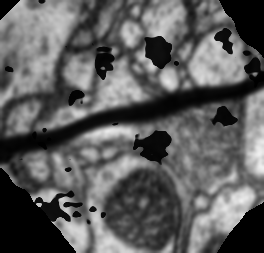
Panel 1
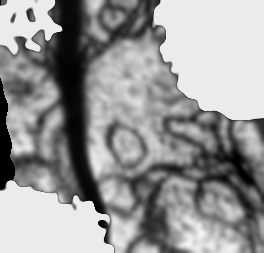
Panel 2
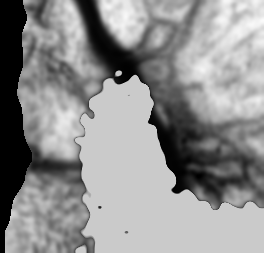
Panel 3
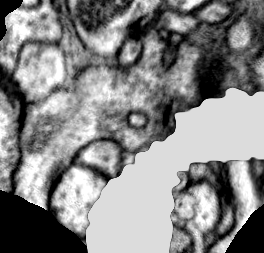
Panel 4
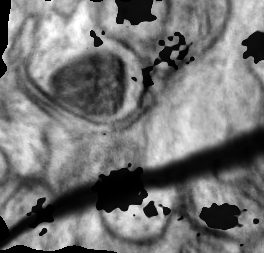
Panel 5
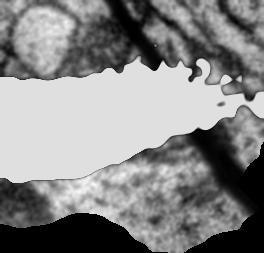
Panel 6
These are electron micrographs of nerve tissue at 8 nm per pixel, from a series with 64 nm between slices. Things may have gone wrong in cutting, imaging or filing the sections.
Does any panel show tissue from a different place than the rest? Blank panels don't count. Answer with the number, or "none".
6

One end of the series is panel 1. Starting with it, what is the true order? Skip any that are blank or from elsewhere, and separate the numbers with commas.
1, 5, 2, 4, 3

